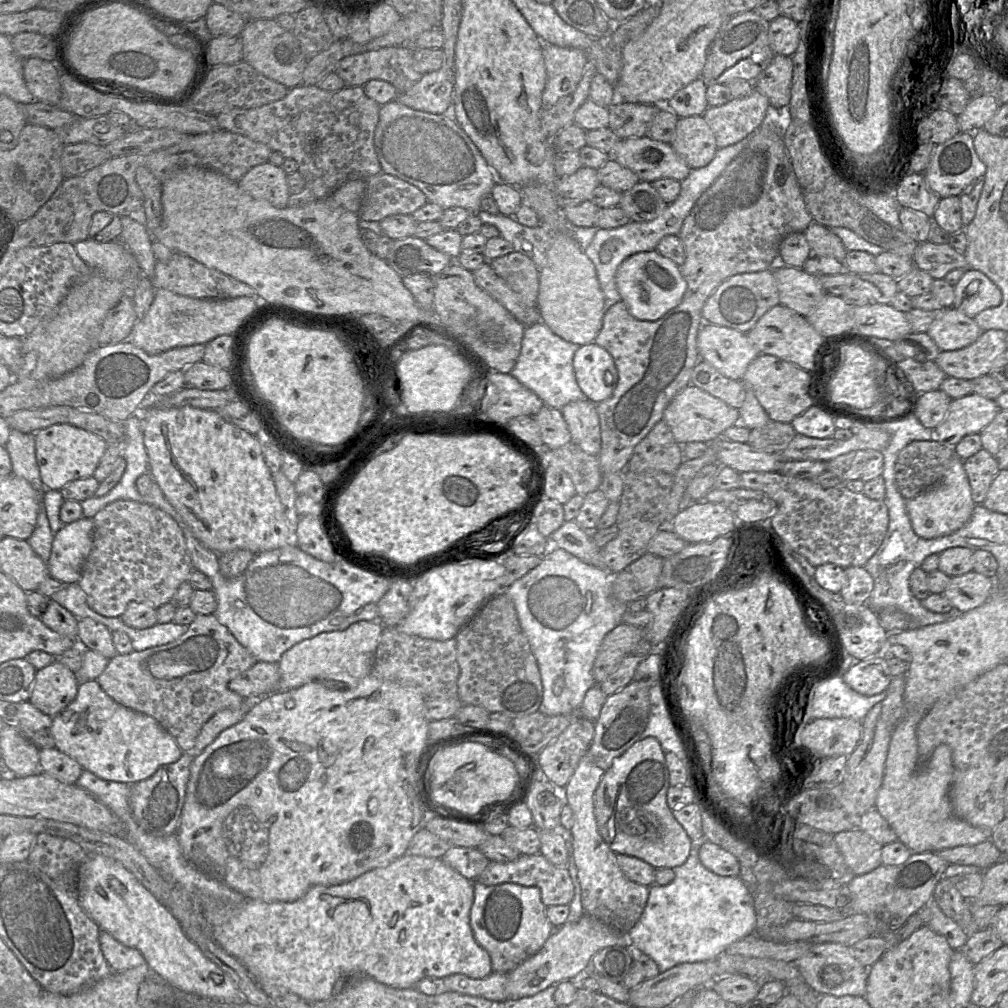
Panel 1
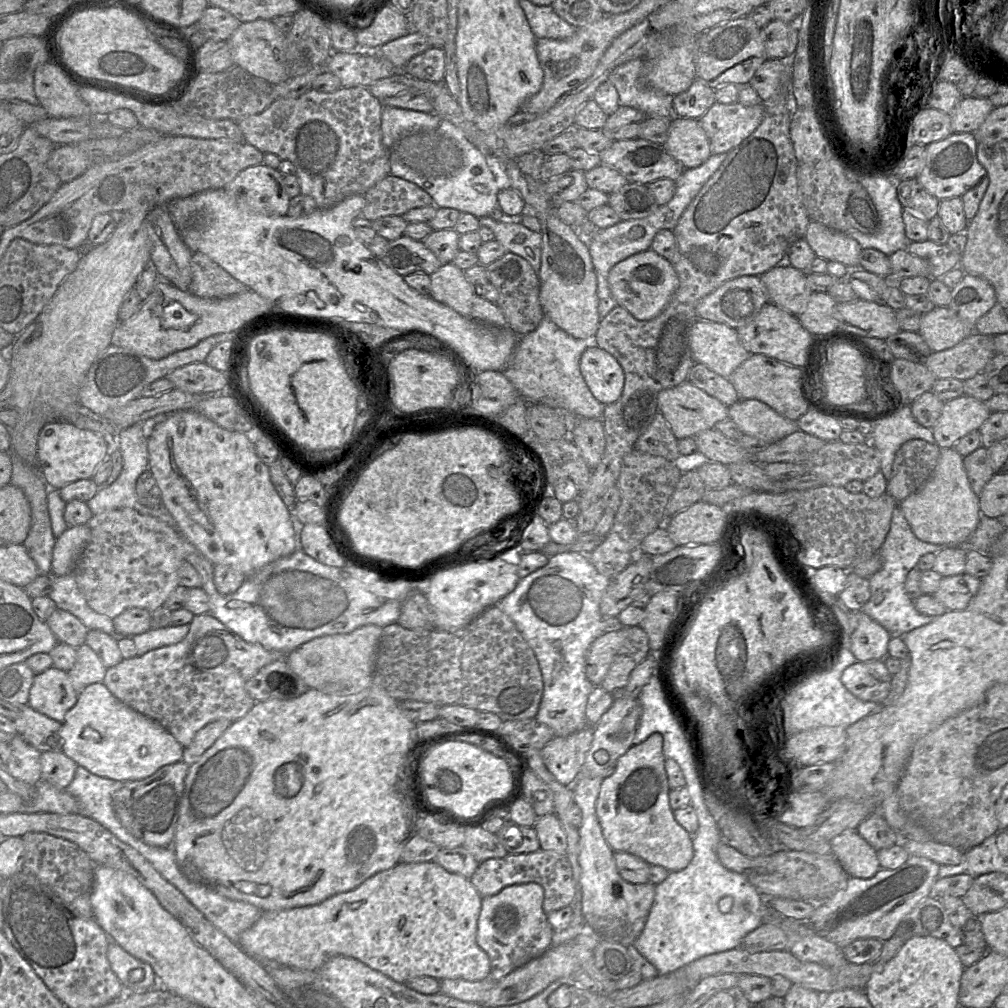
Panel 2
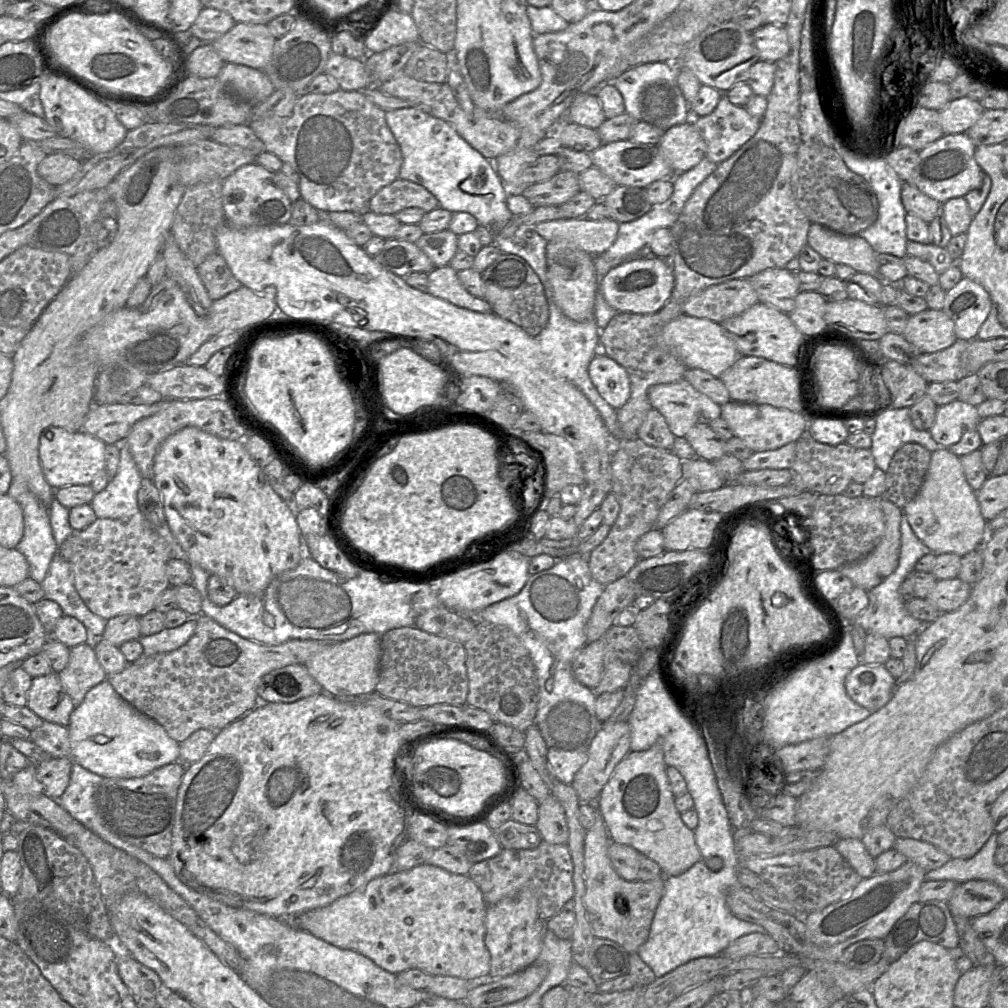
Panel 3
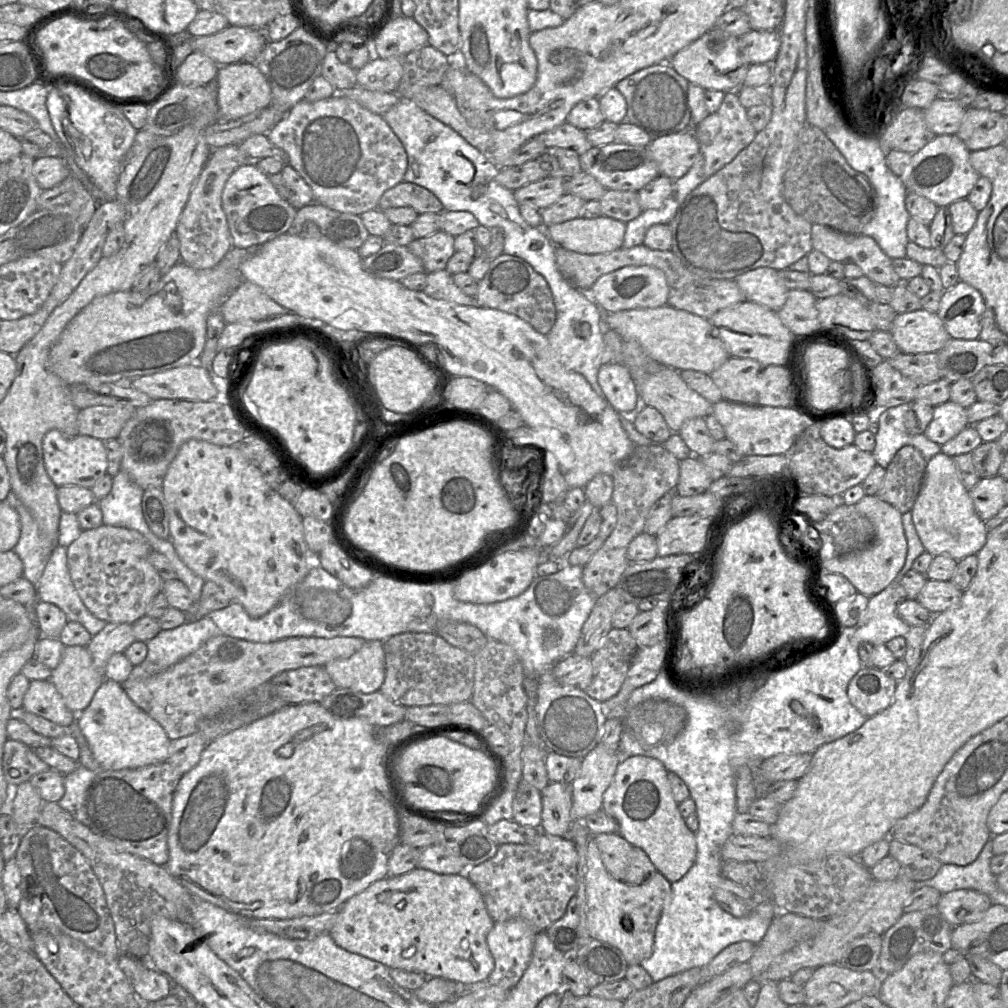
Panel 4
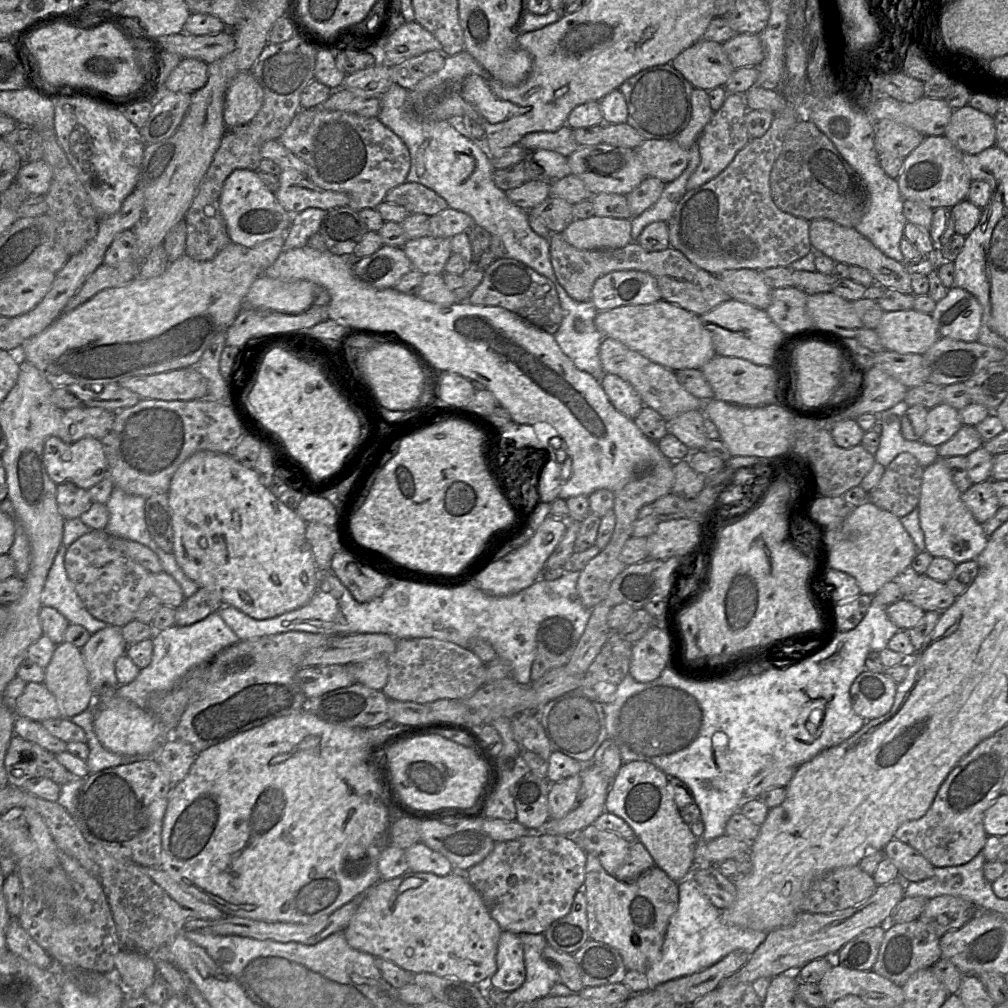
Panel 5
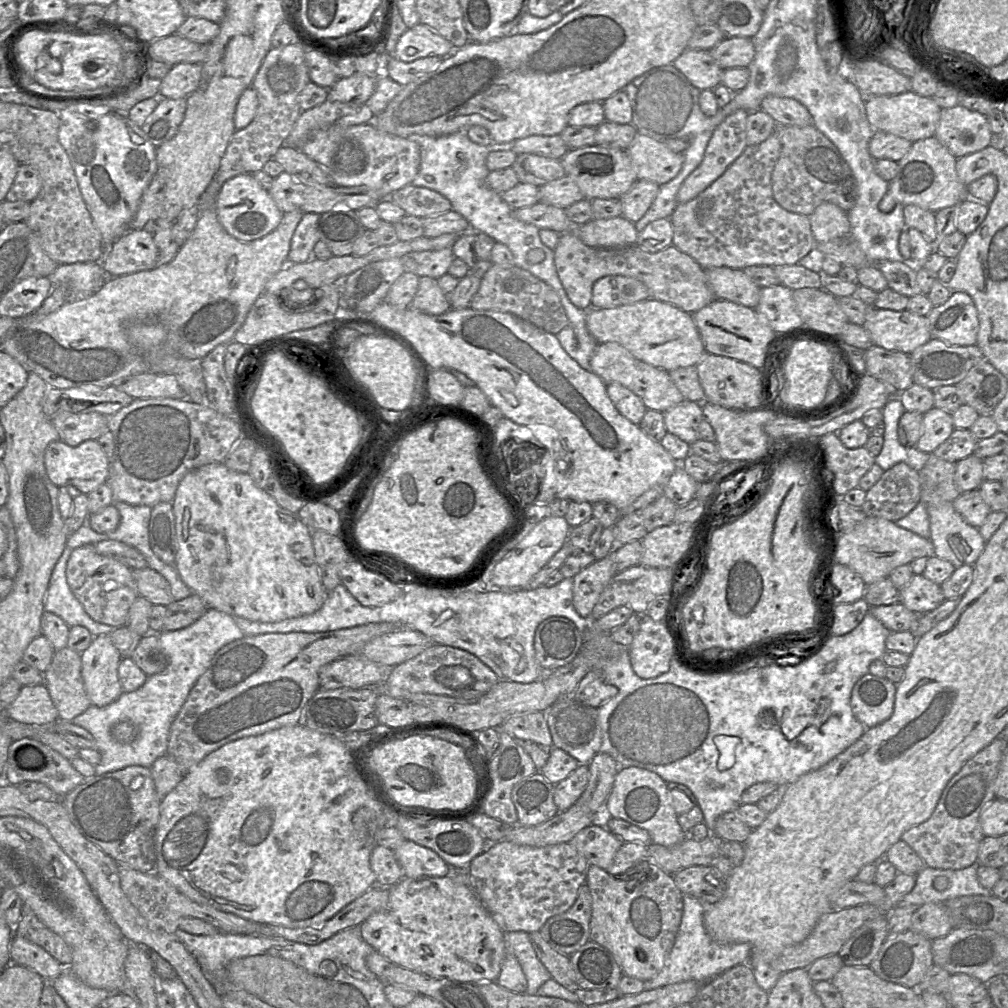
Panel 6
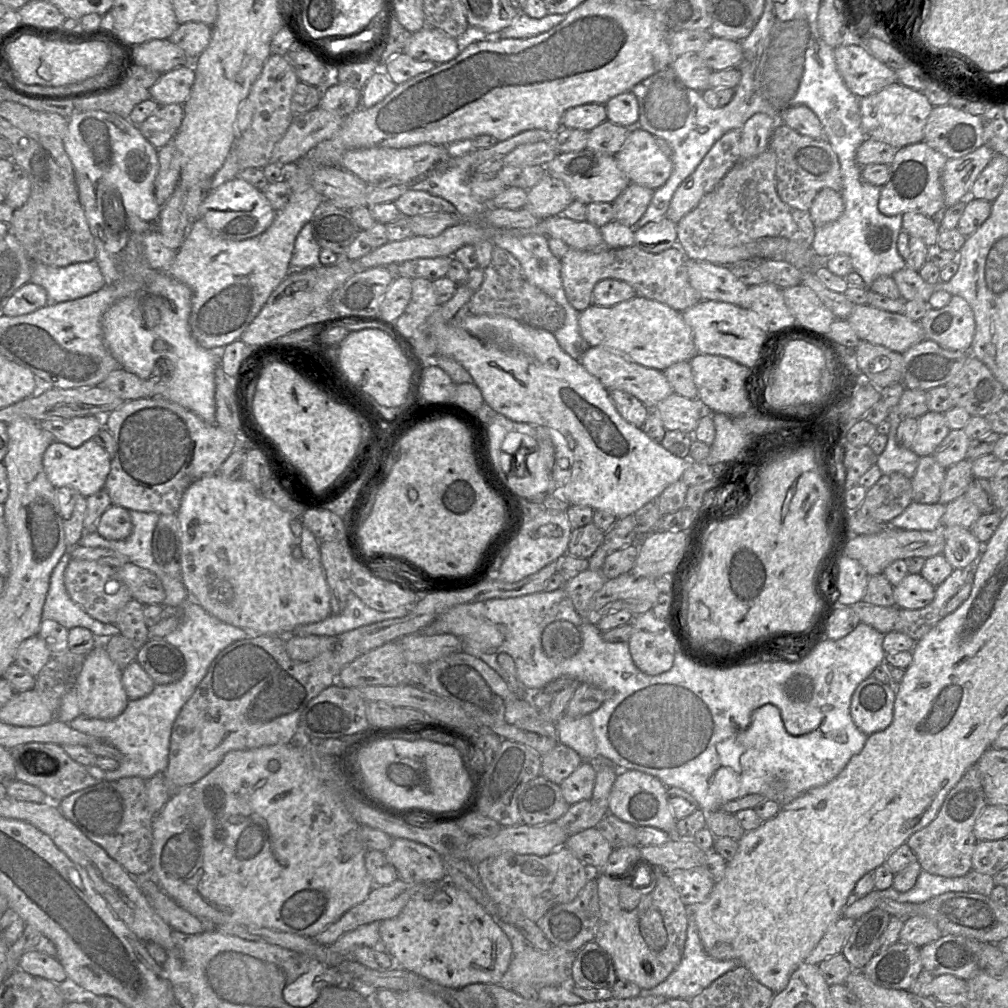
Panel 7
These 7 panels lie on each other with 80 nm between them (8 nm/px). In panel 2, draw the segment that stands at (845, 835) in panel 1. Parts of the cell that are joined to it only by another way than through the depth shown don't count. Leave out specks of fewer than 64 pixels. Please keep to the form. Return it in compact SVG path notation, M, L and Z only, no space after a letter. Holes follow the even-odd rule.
M856 830L835 836L830 845L832 854L850 877L869 879L881 869L878 852Z

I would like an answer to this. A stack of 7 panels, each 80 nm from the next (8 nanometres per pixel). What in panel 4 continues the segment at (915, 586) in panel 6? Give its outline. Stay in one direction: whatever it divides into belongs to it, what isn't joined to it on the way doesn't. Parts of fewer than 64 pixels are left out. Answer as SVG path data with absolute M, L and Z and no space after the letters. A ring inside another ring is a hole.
M928 580L916 600L935 616L957 606L963 594L952 581Z

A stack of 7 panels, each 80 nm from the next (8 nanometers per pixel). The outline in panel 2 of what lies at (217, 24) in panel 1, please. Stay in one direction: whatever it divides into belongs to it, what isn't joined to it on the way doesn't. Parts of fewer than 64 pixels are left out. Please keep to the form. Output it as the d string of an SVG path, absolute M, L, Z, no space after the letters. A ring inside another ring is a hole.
M209 5L197 22L201 33L213 41L227 41L241 22L228 11Z

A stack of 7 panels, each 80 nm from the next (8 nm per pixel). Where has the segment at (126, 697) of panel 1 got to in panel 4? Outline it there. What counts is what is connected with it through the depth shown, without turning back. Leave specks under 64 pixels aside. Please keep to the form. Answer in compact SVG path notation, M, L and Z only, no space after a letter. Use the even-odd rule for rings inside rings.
M220 634L170 668L148 678L127 680L122 686L128 697L161 725L168 738L175 740L195 733L200 718L233 704L278 673L347 659L365 642L360 637L290 637L256 643Z

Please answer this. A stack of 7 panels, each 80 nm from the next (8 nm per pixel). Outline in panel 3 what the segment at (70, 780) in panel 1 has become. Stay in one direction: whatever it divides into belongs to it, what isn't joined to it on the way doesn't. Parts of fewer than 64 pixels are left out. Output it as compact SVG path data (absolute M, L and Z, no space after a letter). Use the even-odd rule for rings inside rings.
M50 756L45 761L36 764L37 778L43 786L43 793L58 800L69 784L72 759Z

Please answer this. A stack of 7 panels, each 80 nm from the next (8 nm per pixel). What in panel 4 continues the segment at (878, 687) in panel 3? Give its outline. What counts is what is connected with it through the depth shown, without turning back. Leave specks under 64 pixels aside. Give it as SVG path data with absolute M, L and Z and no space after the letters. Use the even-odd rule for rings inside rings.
M864 666L850 680L847 695L861 714L871 717L891 704L897 683L883 669Z

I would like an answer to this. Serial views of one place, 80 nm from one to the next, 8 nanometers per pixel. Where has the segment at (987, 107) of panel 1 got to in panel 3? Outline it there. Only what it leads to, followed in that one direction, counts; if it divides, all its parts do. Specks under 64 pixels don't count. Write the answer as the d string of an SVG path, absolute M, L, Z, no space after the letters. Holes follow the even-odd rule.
M962 97L951 100L940 114L940 125L944 134L964 133L980 118L985 109L979 101Z

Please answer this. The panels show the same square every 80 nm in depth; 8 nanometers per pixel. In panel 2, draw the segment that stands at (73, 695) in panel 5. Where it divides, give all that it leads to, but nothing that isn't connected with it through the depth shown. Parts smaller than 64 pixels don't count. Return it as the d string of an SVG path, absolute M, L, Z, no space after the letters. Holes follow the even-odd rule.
M86 643L77 648L76 662L68 676L77 694L90 684L101 683L107 668L99 656Z

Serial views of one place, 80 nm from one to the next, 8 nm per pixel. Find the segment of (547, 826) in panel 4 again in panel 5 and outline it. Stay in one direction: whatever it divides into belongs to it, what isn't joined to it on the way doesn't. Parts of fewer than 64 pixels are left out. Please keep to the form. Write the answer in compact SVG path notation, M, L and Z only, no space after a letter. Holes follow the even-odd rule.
M580 775L551 784L548 795L550 819L561 819L573 809L580 787Z

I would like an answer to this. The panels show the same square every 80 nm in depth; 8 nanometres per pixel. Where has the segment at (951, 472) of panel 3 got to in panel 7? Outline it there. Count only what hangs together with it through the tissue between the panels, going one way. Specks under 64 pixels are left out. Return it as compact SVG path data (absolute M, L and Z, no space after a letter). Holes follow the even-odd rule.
M942 527L945 539L943 555L954 569L972 568L981 555L983 546L967 528Z

